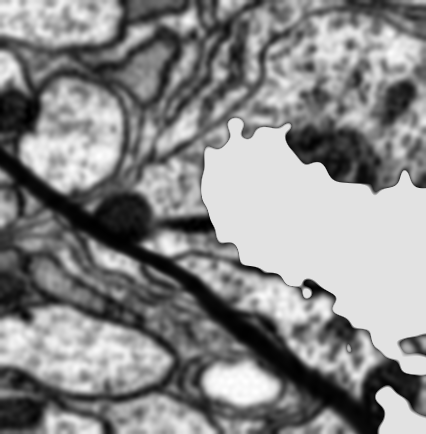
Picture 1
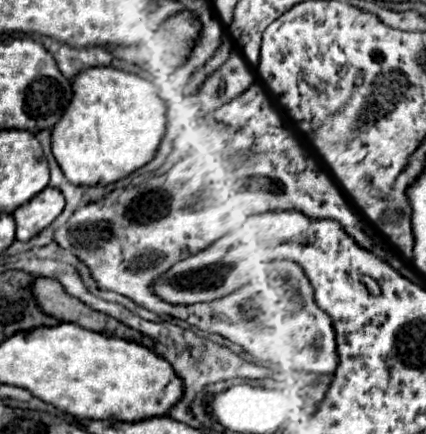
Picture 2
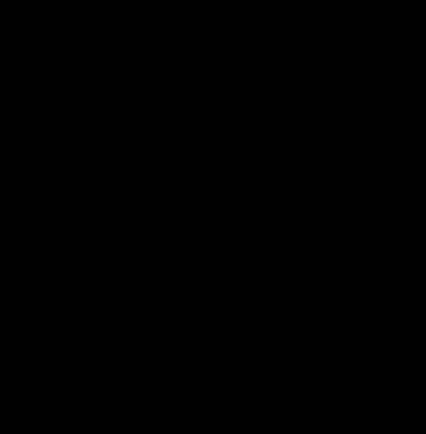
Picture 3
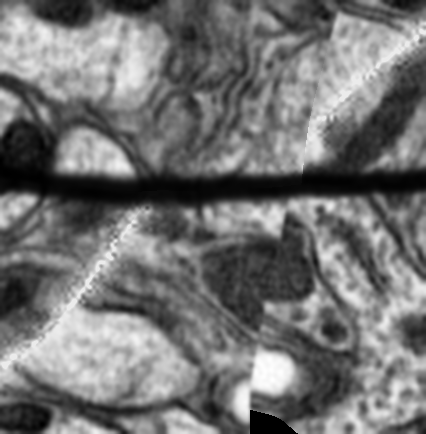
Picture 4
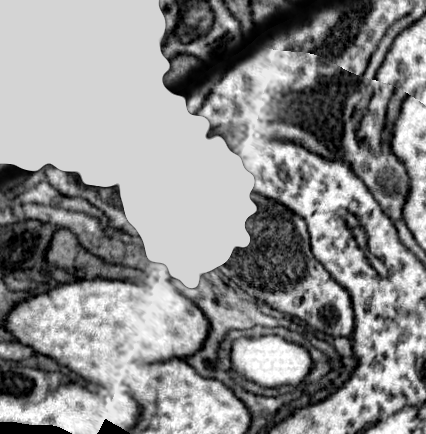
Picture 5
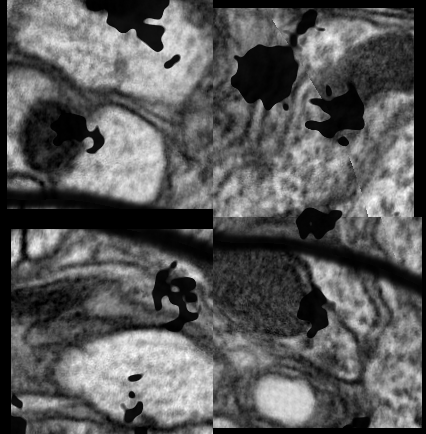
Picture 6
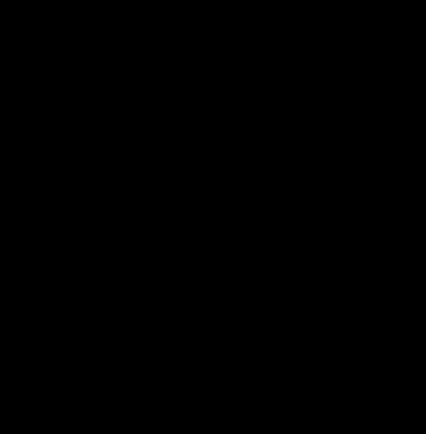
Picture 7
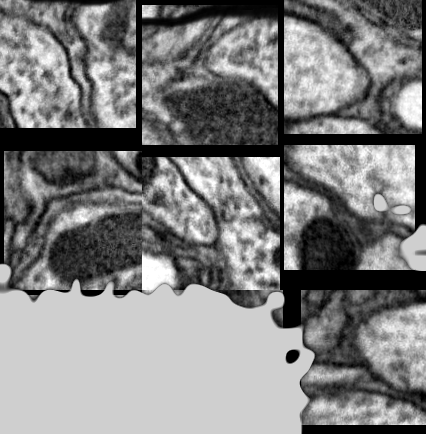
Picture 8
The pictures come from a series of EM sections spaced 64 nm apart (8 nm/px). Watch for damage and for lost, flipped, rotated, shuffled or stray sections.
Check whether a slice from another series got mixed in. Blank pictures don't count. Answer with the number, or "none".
none

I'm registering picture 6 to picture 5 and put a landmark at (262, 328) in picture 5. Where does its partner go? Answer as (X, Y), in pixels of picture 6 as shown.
(267, 365)

